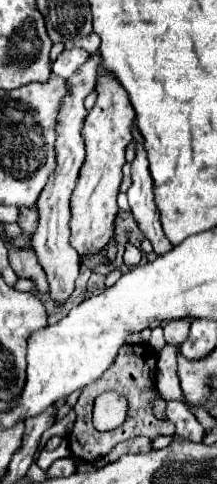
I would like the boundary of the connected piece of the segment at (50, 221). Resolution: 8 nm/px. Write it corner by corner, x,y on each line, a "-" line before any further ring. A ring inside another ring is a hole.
92,55
88,65
76,73
76,77
68,79
70,85
70,95
64,99
64,113
60,113
60,137
56,141
56,159
58,167
56,173
48,179
48,185
40,193
40,201
36,203
40,219
38,219
38,229
36,235
32,237
32,245
38,257
38,263
44,267
48,275
48,285
50,285
50,295
56,303
62,303
70,297
74,291
74,281
78,277
78,267
80,267
80,257
76,249
70,245
70,195
74,191
74,185
78,181
80,165
84,163
84,139
82,139
82,127
88,111
84,109
84,99
94,91
96,87
96,67
100,65
100,55

